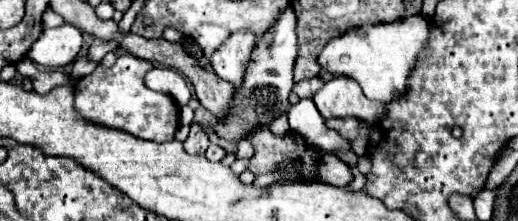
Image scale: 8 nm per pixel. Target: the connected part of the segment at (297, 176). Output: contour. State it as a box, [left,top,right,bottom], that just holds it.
[248,127,318,183]

